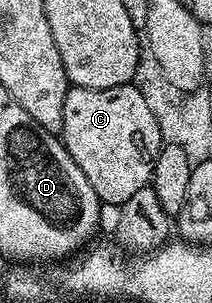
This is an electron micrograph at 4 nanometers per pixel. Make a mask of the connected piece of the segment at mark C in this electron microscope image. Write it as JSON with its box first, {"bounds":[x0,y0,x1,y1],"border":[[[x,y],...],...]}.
{"bounds":[61,83,164,207],"border":[[[132,83],[101,90],[68,88],[61,140],[100,202],[112,207],[123,205],[136,191],[148,188],[155,160],[164,147],[157,119]]]}

